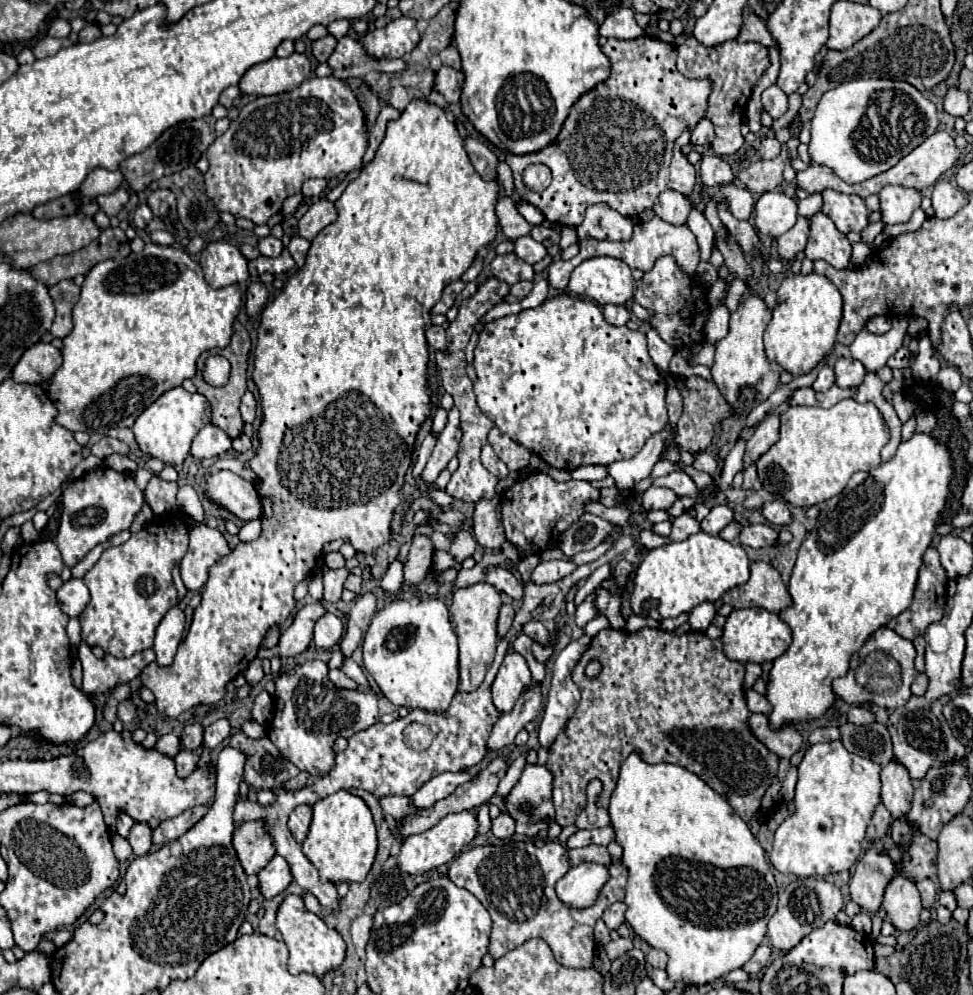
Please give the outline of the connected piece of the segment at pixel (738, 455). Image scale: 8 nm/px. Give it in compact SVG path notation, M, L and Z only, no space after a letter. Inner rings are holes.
M739 439L739 441L731 447L731 451L727 453L725 465L723 465L723 469L721 469L721 477L717 479L717 485L719 485L721 489L727 489L727 487L733 483L735 473L743 471L743 455L745 455L745 441Z

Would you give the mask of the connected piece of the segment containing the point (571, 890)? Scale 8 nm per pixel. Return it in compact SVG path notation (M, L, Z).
M581 863L571 867L555 885L557 897L571 909L591 907L609 881L609 871L599 863Z

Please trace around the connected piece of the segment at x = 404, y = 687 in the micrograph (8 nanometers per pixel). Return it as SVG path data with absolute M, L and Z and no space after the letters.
M435 597L427 599L411 599L411 601L393 601L385 609L377 611L371 619L369 633L365 633L363 643L363 663L369 675L379 685L381 693L397 707L407 709L423 709L429 713L443 715L459 685L459 671L457 671L457 635L449 621L447 605Z

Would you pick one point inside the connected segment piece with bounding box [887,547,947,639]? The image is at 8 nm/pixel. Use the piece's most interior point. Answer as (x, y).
(930, 597)

